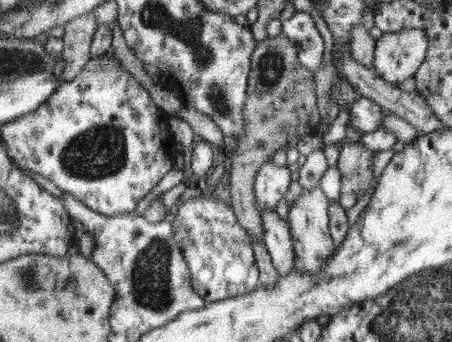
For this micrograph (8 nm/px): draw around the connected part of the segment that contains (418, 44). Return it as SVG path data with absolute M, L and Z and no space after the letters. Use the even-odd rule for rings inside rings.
M406 28L383 34L375 43L372 68L382 79L398 85L418 73L418 67L427 59L430 45L424 28Z

